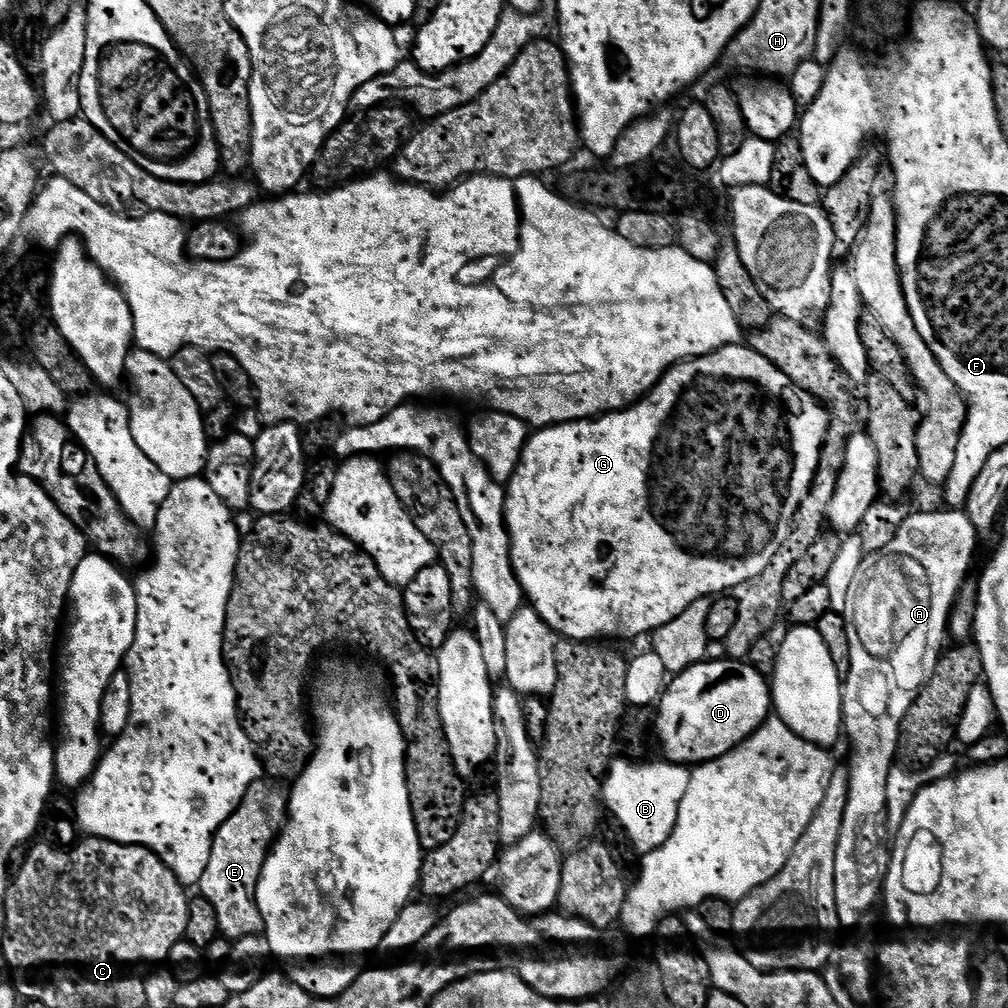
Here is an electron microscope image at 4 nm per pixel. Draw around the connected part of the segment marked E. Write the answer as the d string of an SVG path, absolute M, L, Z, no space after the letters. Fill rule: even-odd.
M261 778L246 790L240 806L218 830L198 891L217 911L221 937L235 942L247 936L259 936L264 931L262 914L256 905L256 891L268 853L288 822L289 797L289 789L283 783Z

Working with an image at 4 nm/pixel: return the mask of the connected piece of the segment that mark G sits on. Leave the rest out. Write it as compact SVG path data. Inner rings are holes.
M741 342L674 365L647 396L618 412L539 429L524 448L516 473L507 481L504 498L504 520L512 539L512 565L527 603L563 639L604 642L615 636L647 637L678 618L694 602L743 589L773 562L790 534L798 508L815 480L828 423L829 409L823 403L796 386L774 362L766 362L762 354Z

